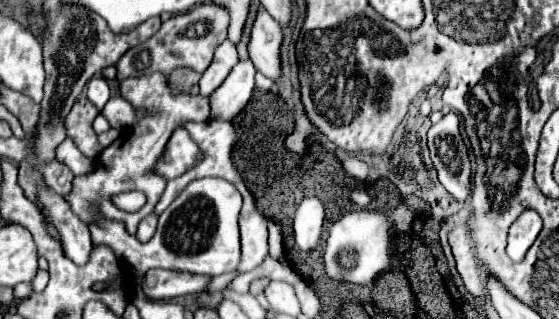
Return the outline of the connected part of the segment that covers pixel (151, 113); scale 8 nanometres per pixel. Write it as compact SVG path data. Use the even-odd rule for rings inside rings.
M150 74L142 78L124 78L120 82L120 92L126 102L130 102L136 110L142 110L144 116L124 134L120 134L110 146L106 146L98 158L96 168L90 174L76 176L72 182L72 192L64 196L64 200L70 204L72 212L86 224L92 224L98 216L122 222L128 234L136 234L136 226L142 218L152 214L156 202L160 200L166 178L154 172L154 166L158 158L162 156L162 150L166 142L170 140L170 134L176 128L182 128L186 122L204 122L210 118L210 106L208 98L200 94L186 94L186 92L172 92L170 78L166 74ZM138 190L146 194L146 204L138 212L124 212L112 204L112 196L120 192Z

